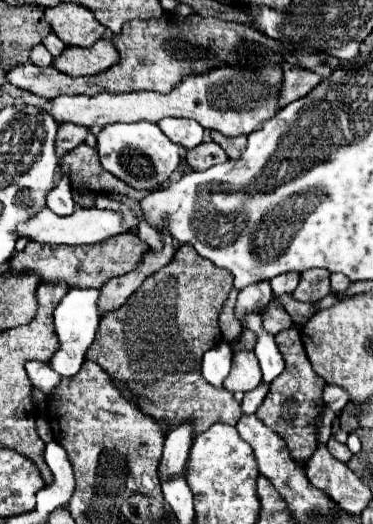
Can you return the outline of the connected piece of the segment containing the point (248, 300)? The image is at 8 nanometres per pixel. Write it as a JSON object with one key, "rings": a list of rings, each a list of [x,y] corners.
{"rings":[[[266,281],[244,287],[238,293],[238,299],[234,305],[236,319],[240,321],[248,313],[262,313],[262,309],[270,303],[270,299],[272,299],[272,289],[270,289],[270,283]]]}

